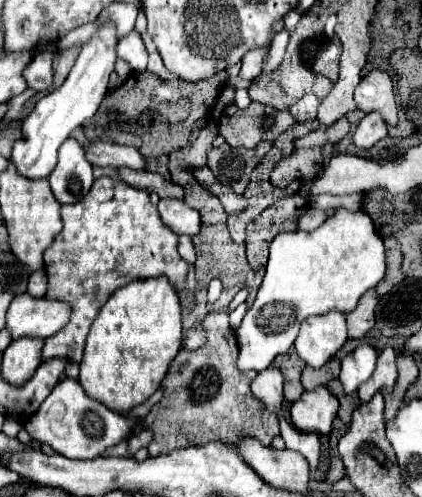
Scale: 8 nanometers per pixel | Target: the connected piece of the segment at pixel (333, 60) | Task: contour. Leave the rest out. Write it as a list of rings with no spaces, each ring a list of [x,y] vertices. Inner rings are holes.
[[[331,37],[329,43],[317,53],[313,71],[317,71],[319,75],[325,75],[327,79],[331,79],[335,83],[337,73],[339,73],[339,55],[341,55],[341,43],[337,37]]]

